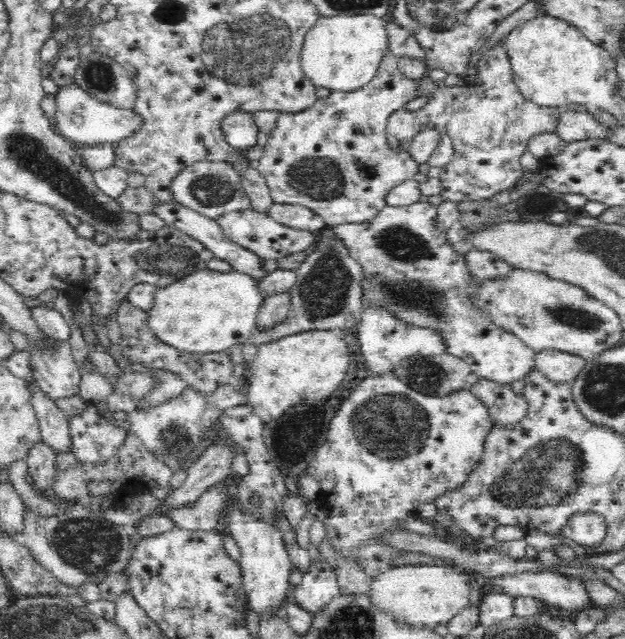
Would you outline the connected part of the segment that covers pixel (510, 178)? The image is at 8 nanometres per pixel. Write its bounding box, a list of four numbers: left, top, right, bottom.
[385,40,560,202]

